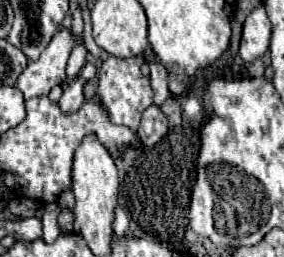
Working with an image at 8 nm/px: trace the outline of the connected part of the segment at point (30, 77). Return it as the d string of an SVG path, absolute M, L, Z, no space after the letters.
M59 29L47 49L37 61L29 61L27 69L19 75L17 87L23 91L25 101L39 95L49 95L55 85L65 83L65 67L71 49L75 47L75 35L71 29Z

